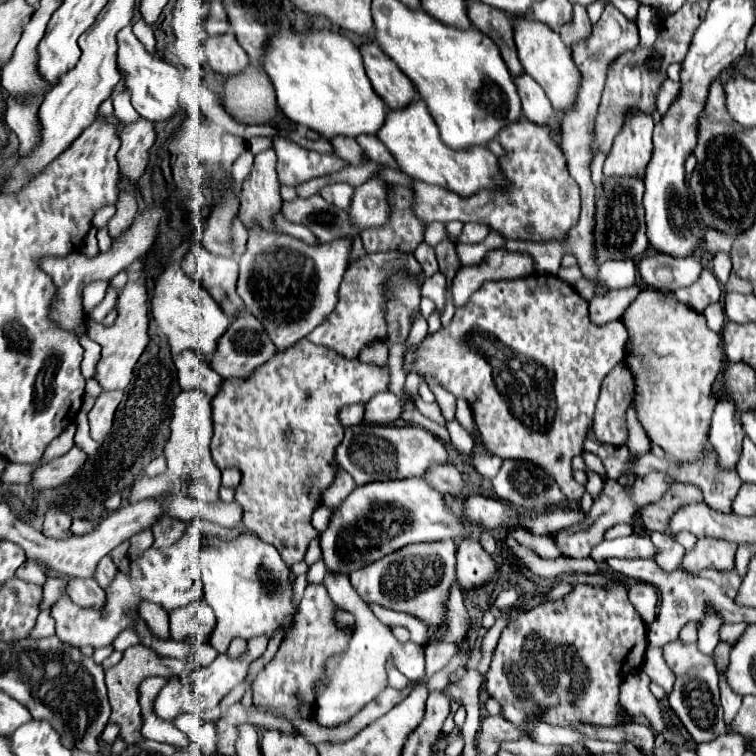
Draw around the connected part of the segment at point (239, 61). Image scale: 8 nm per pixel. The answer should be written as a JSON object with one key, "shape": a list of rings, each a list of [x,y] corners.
{"shape":[[[233,32],[207,38],[207,62],[219,74],[237,74],[249,66],[249,56],[237,44]]]}

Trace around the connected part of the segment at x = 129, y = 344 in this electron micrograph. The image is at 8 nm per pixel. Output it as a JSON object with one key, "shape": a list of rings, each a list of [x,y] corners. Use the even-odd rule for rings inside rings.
{"shape":[[[141,274],[135,280],[129,280],[125,288],[119,292],[117,298],[117,320],[113,326],[105,328],[91,318],[85,320],[87,326],[87,336],[101,344],[101,360],[97,364],[97,382],[101,384],[103,390],[125,390],[125,386],[131,380],[133,368],[143,354],[143,350],[149,344],[149,310],[147,310],[147,286],[145,286],[145,274]]]}

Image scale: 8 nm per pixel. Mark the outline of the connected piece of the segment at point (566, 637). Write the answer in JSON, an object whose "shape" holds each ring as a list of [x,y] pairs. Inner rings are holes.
{"shape":[[[611,582],[611,586],[607,588],[573,584],[573,590],[565,598],[535,606],[531,612],[507,624],[507,628],[501,632],[491,668],[485,676],[487,692],[501,704],[501,716],[505,716],[505,720],[509,720],[517,730],[527,736],[531,736],[527,724],[533,718],[571,730],[579,724],[615,728],[621,724],[619,714],[623,714],[623,708],[619,706],[619,686],[625,680],[623,670],[631,672],[637,668],[637,664],[641,664],[641,660],[635,662],[631,658],[631,650],[637,644],[643,644],[645,658],[647,626],[629,602],[627,586],[623,582]]]}

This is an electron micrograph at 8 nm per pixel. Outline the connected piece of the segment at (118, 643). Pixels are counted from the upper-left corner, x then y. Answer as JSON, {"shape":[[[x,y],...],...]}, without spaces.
{"shape":[[[133,630],[133,632],[121,632],[121,636],[117,636],[117,640],[113,642],[113,648],[119,650],[119,652],[125,652],[127,648],[139,646],[139,644],[141,644],[141,638],[139,638],[139,634]]]}

